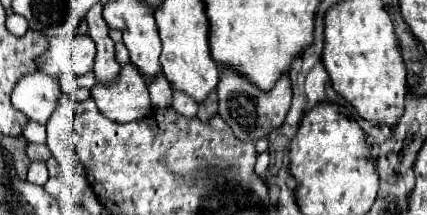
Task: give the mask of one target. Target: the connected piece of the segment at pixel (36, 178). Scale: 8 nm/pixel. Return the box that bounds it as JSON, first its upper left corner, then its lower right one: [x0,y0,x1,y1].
[26,162,48,186]

